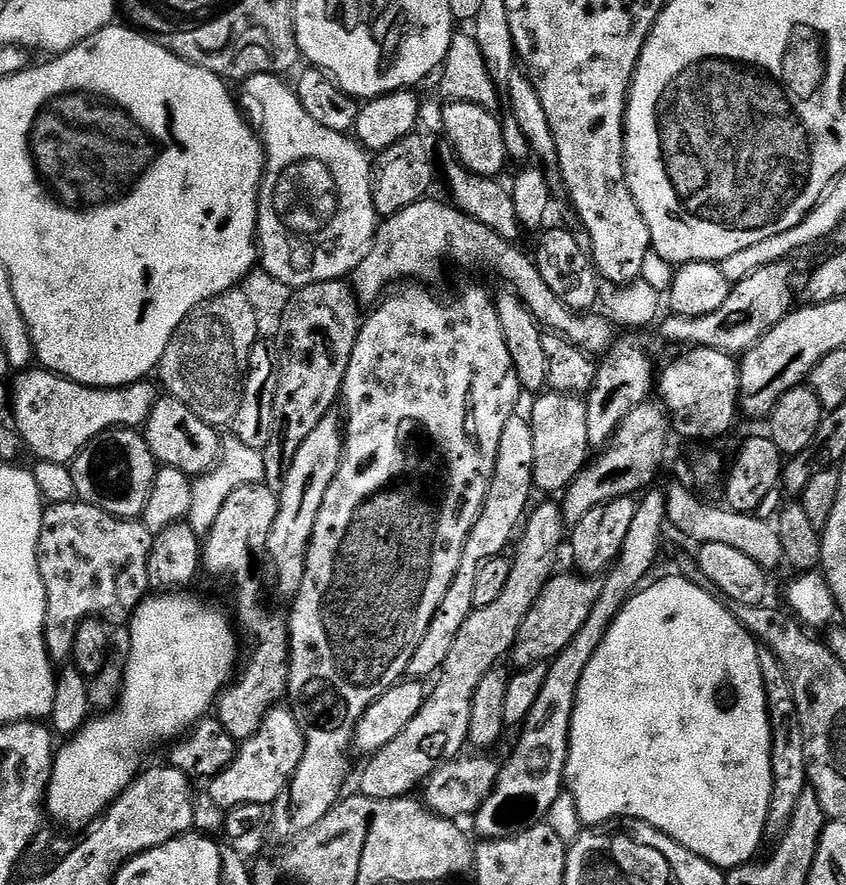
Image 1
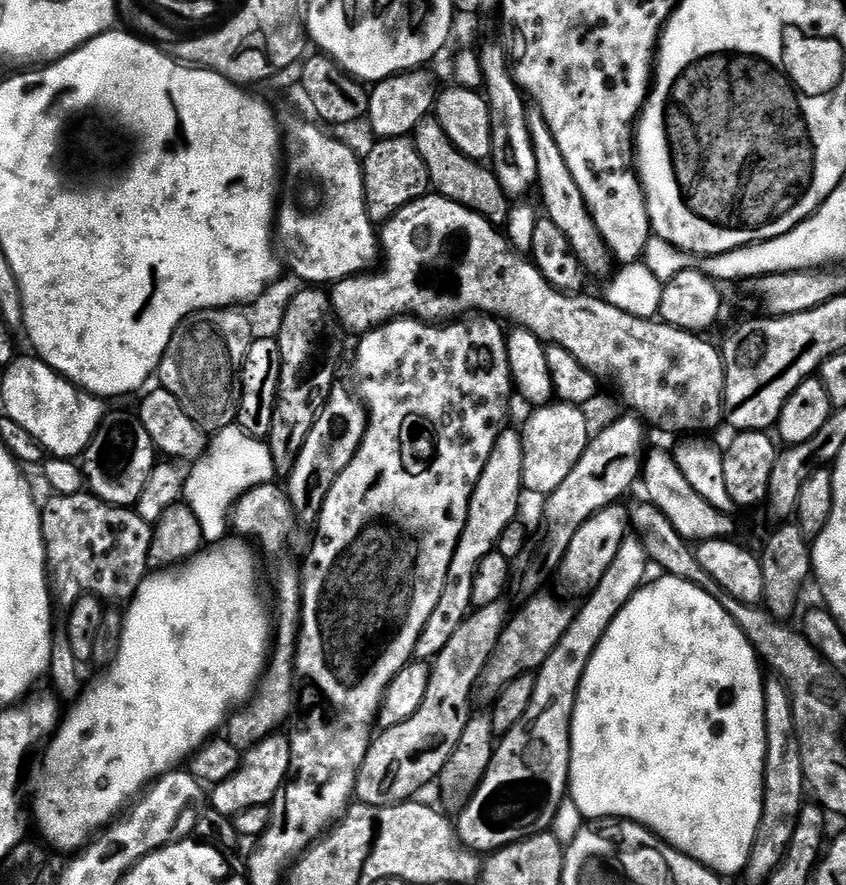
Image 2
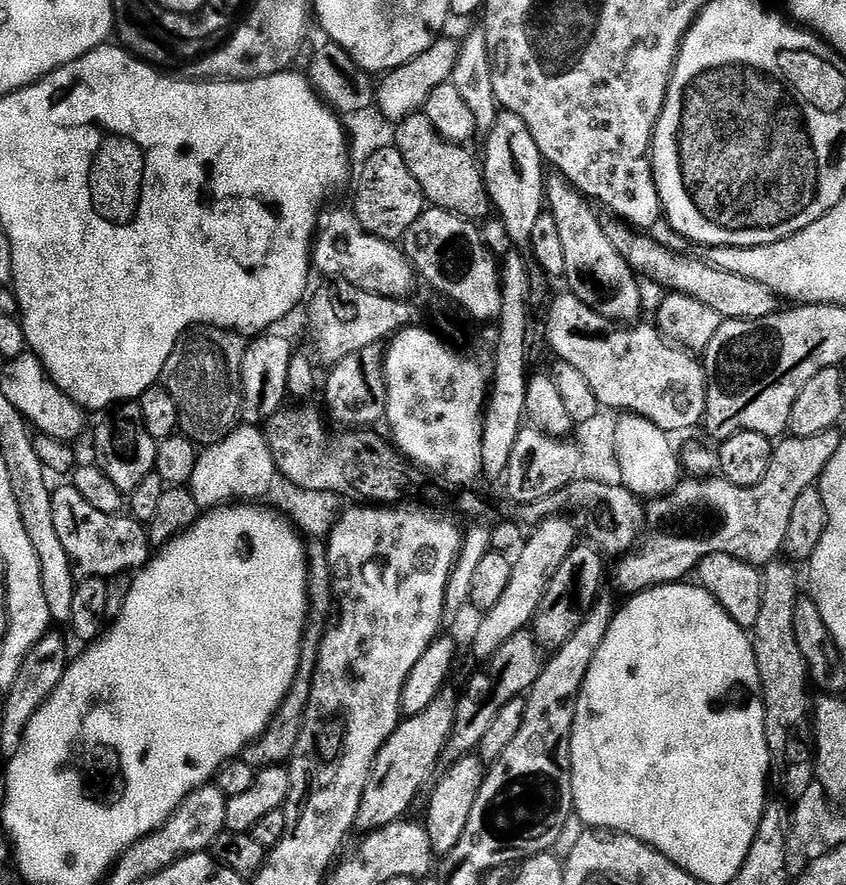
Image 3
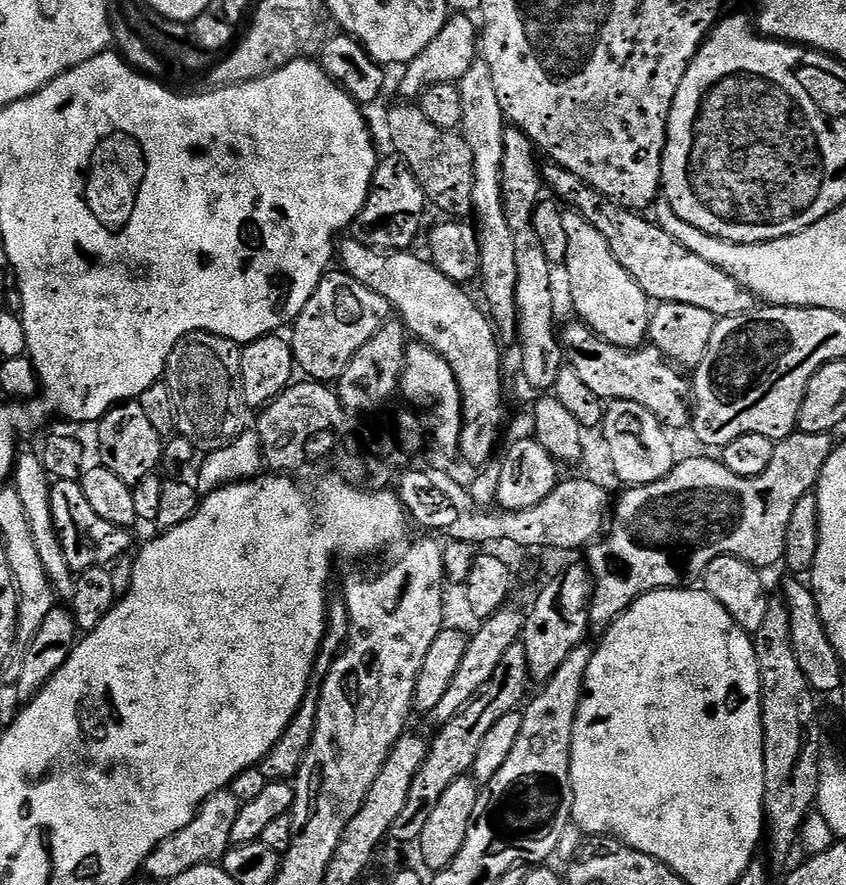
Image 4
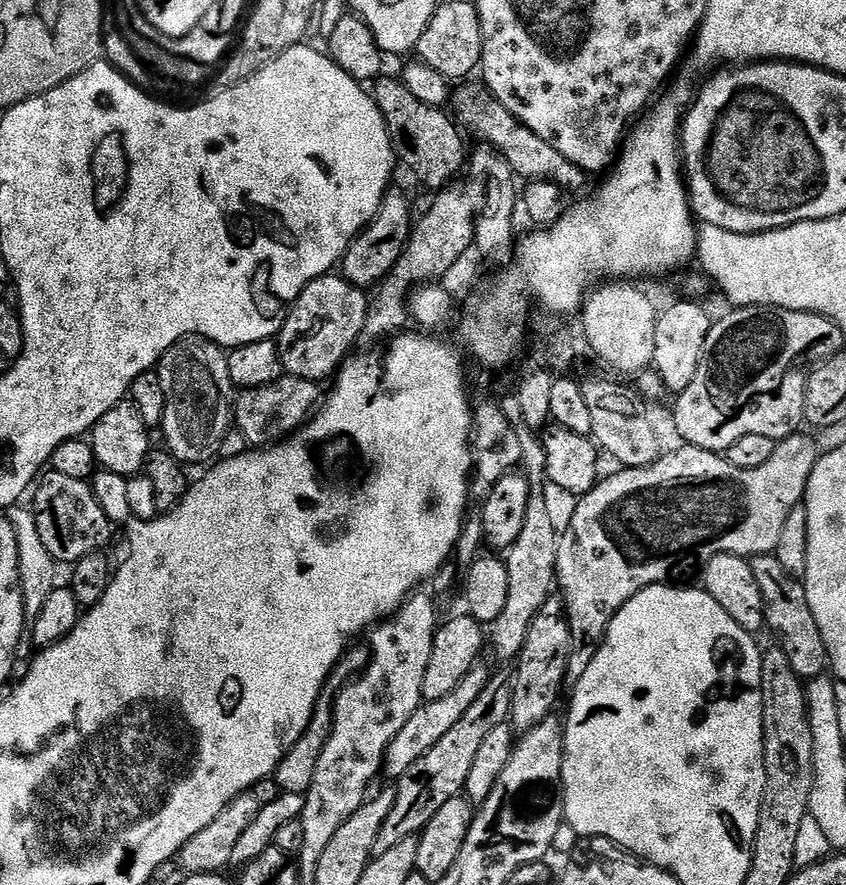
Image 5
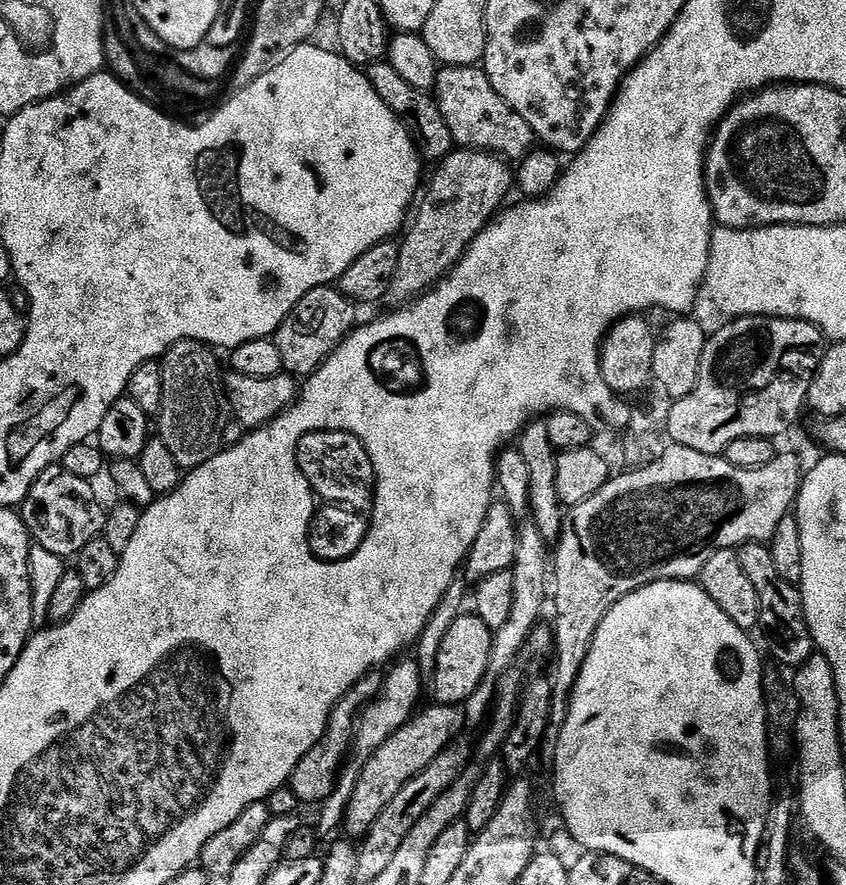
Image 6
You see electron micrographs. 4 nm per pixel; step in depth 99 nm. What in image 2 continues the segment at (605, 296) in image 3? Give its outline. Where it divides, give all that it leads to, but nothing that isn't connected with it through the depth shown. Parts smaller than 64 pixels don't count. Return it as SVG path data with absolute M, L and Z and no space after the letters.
M535 106L527 109L527 120L534 157L537 159L536 184L541 198L544 199L544 208L548 211L545 212L547 219L552 220L554 226L558 226L558 230L562 230L562 234L566 234L578 262L584 267L584 271L589 277L611 277L614 272L612 251L595 224L583 194L573 175L570 174L569 166L566 166L566 160L562 156L561 150L558 150L558 142L554 142L554 134L550 134L550 126L546 126L540 109Z

